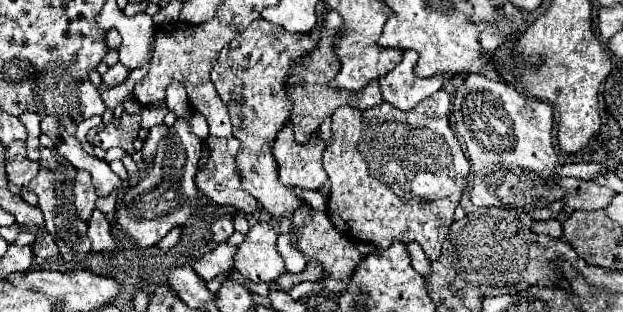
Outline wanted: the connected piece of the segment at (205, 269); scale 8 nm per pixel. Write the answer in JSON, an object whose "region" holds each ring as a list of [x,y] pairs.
{"region":[[[220,242],[212,252],[208,252],[204,258],[194,262],[192,268],[198,272],[198,276],[202,280],[212,280],[214,276],[218,276],[222,272],[230,272],[234,268],[236,252],[238,252],[236,246]]]}

